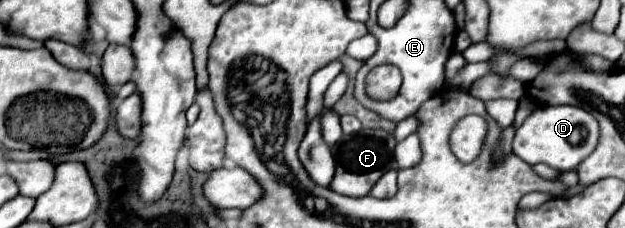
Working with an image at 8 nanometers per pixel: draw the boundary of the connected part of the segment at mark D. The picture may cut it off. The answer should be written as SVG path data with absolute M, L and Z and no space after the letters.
M547 105L535 109L523 125L517 129L513 139L513 153L525 163L545 163L557 171L571 171L591 155L599 143L599 123L597 119L581 107L573 105Z

